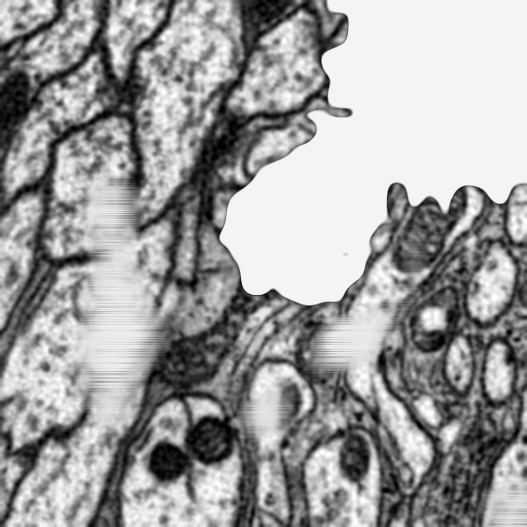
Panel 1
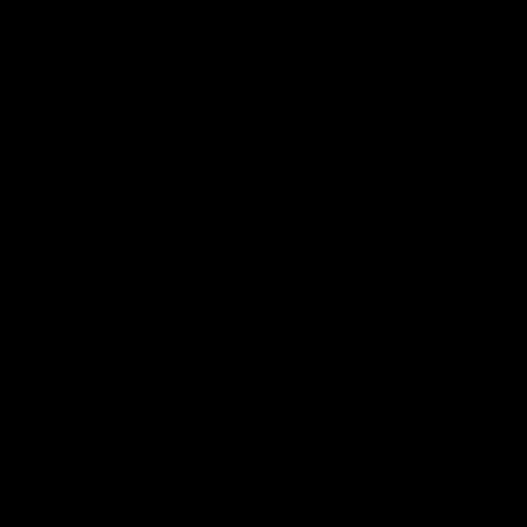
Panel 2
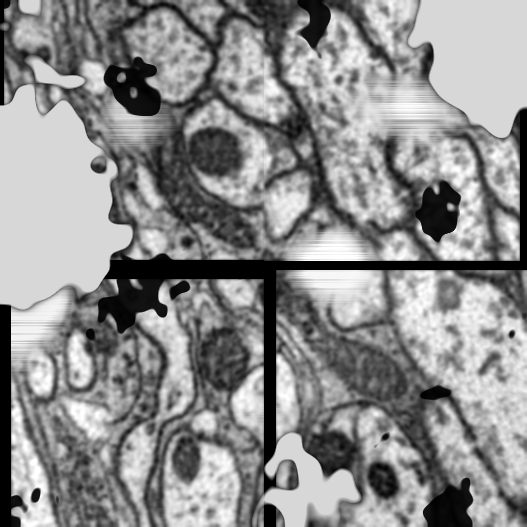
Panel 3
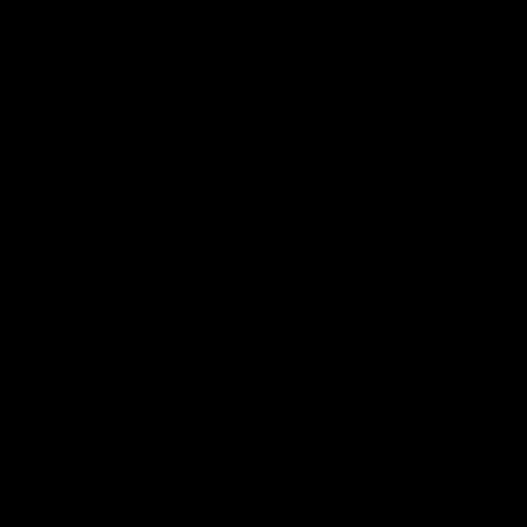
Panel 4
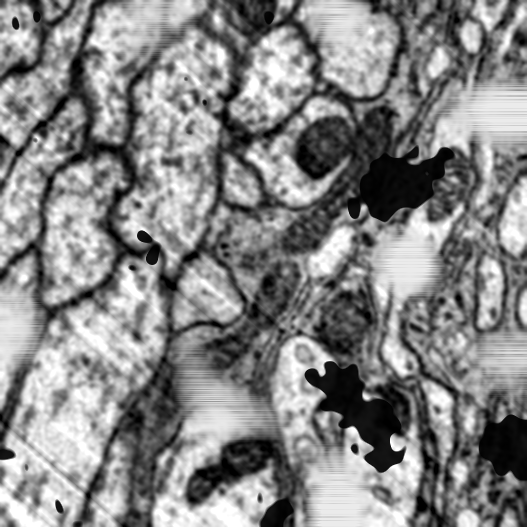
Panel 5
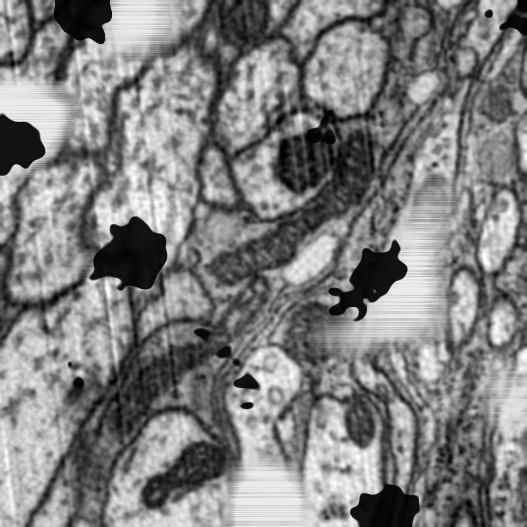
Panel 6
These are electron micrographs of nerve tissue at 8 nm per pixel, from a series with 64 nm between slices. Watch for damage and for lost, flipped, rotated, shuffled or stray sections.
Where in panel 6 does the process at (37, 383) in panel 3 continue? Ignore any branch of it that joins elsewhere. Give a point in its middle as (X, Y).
(502, 331)

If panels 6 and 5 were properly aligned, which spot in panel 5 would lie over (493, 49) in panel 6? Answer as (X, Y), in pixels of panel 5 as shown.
(499, 22)

